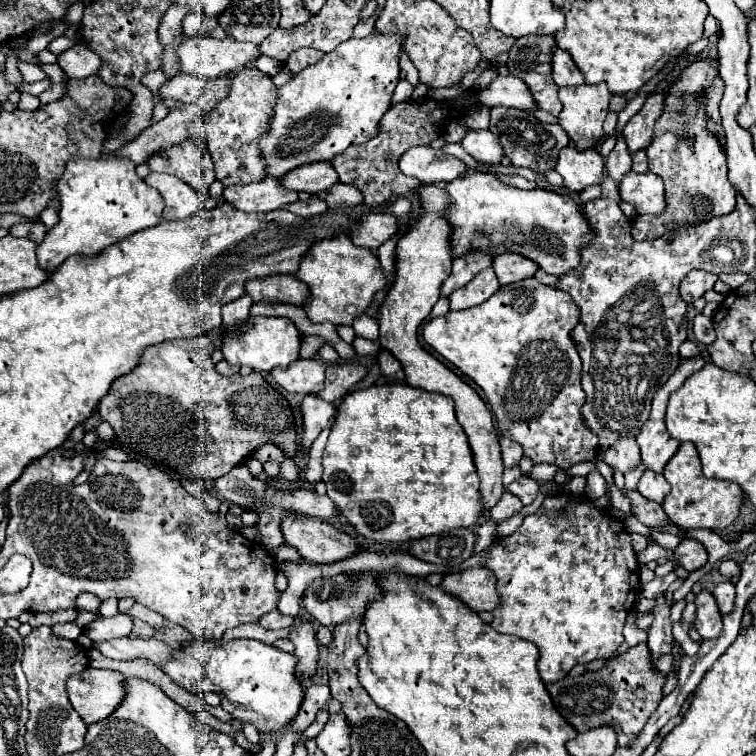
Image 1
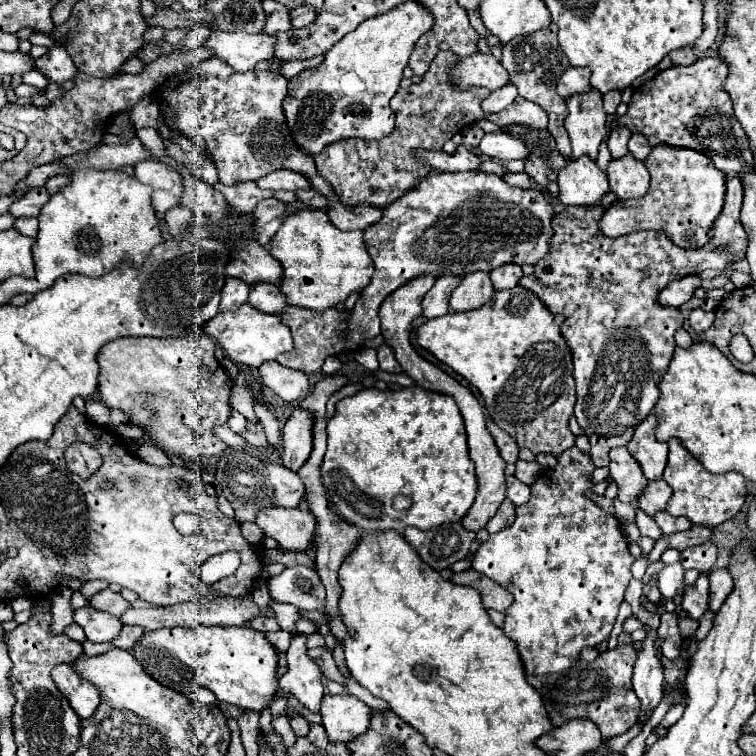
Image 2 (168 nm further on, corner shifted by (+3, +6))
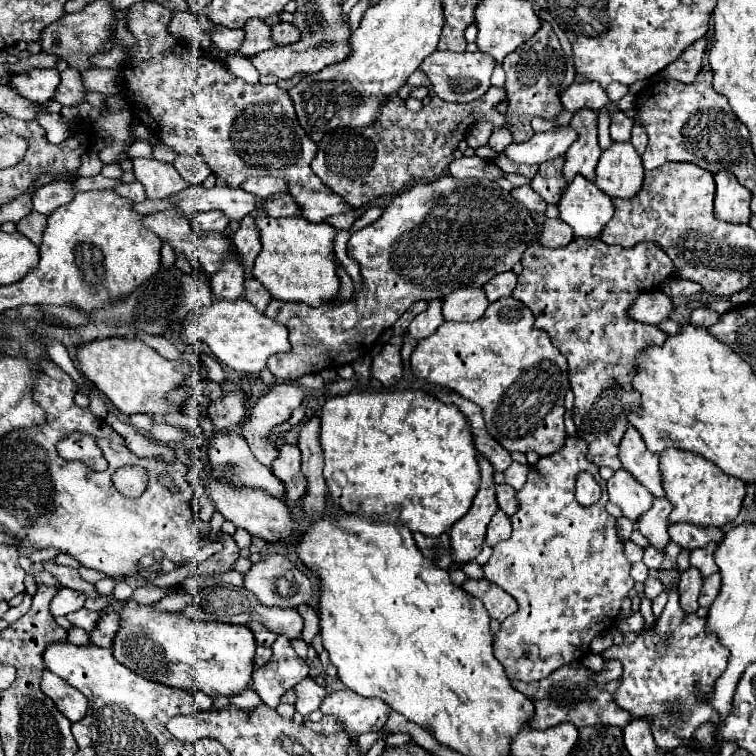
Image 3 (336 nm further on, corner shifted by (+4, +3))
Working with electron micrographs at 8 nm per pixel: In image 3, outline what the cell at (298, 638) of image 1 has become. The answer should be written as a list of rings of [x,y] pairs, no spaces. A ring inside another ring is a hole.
[[[307,677],[307,679],[303,679],[301,683],[297,683],[297,687],[293,687],[293,691],[297,693],[297,703],[295,703],[295,707],[297,707],[297,711],[299,711],[301,715],[305,715],[305,717],[307,717],[309,713],[317,711],[319,705],[321,705],[321,701],[327,697],[325,689],[323,689],[319,683],[315,683],[313,677]]]

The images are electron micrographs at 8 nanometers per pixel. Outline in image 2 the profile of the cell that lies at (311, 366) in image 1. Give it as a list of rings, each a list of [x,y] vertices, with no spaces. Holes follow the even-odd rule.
[[[276,360],[262,364],[258,370],[260,370],[262,382],[270,390],[274,390],[284,402],[296,402],[300,398],[306,398],[310,390],[310,382],[304,372],[282,368]]]

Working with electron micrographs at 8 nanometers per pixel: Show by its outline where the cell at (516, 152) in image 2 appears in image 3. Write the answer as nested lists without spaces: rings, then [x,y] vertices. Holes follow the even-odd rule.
[[[561,127],[561,129],[551,129],[547,133],[535,133],[525,143],[511,143],[503,149],[503,153],[513,163],[541,165],[549,159],[563,155],[575,139],[577,133],[571,127]]]

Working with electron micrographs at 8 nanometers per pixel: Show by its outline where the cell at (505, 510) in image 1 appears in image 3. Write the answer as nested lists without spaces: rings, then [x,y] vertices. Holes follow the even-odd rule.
[[[499,509],[499,511],[493,515],[493,519],[491,519],[489,527],[487,527],[485,543],[493,547],[493,545],[497,545],[499,541],[509,539],[509,535],[511,535],[511,521],[509,521],[509,517]]]

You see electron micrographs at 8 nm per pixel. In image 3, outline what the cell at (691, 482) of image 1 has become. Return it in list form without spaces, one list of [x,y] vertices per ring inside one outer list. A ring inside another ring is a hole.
[[[665,449],[659,457],[663,473],[663,489],[673,505],[669,523],[693,523],[697,527],[723,527],[731,523],[743,503],[745,483],[737,477],[725,475],[717,465],[709,463],[697,453],[681,449]]]

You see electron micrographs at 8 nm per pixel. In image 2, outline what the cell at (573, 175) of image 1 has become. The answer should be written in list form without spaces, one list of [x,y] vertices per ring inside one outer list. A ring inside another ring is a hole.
[[[588,156],[570,160],[558,174],[558,200],[564,206],[602,206],[608,194],[608,176],[604,170],[590,162]]]

